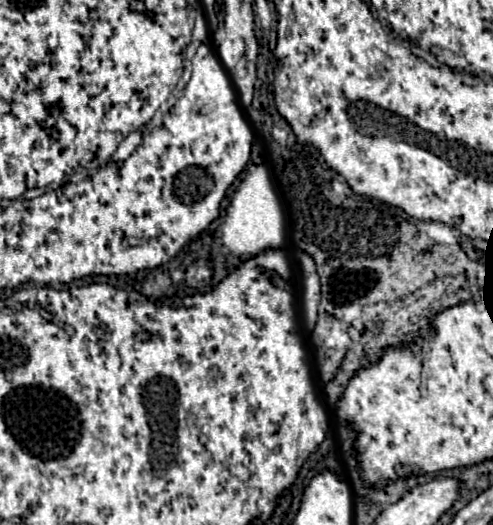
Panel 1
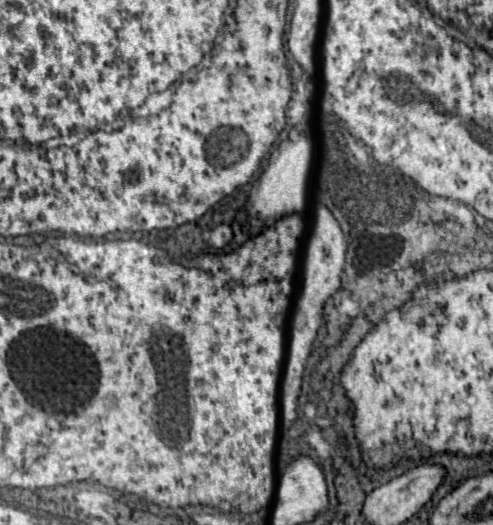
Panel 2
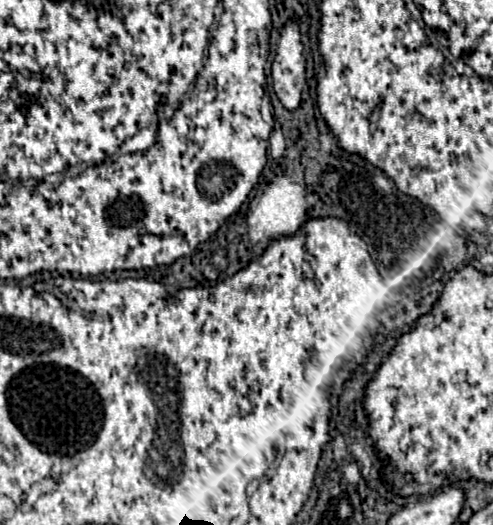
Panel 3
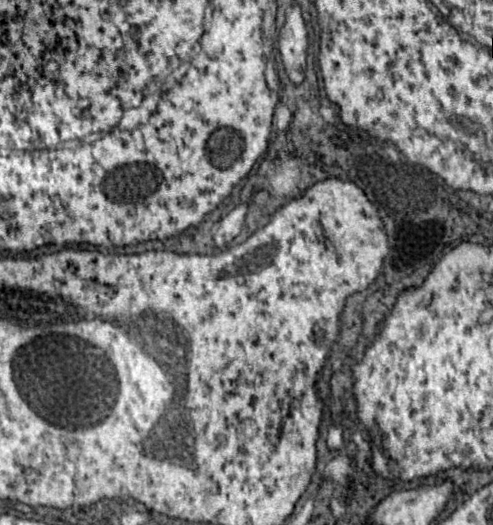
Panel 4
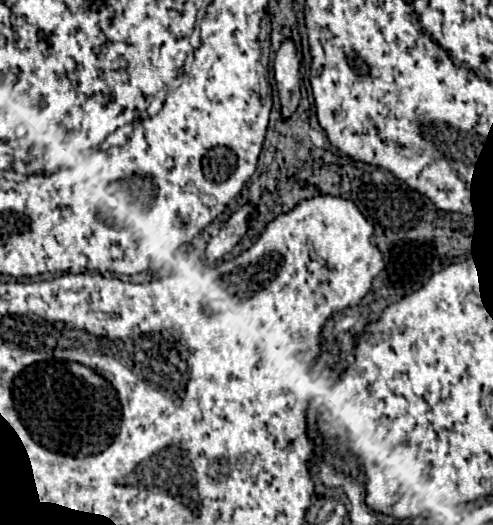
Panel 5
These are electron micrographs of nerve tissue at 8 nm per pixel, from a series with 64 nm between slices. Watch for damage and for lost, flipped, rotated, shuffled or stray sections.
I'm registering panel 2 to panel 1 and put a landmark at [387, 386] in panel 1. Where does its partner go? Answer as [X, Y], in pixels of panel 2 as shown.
[402, 357]

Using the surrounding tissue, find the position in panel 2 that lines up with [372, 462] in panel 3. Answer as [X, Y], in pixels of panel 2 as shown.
[339, 443]

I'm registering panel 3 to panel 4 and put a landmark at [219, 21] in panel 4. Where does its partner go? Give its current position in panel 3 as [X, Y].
[215, 51]

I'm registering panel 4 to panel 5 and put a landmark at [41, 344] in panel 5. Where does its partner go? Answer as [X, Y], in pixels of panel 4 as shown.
[39, 318]

